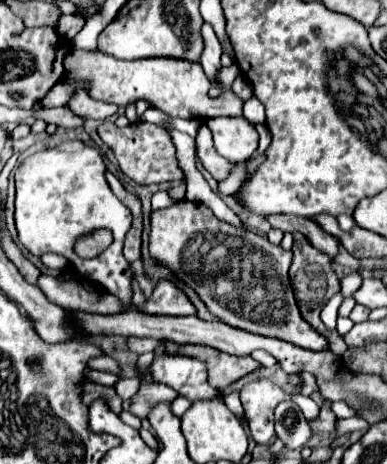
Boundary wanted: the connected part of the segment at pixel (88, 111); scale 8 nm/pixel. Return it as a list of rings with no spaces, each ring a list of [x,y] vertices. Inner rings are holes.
[[[79,90],[71,102],[69,102],[69,108],[77,114],[77,116],[87,116],[87,118],[97,118],[97,120],[103,120],[111,114],[117,112],[117,106],[115,104],[105,104],[105,102],[95,102],[93,98],[89,98],[89,94],[85,90]]]

